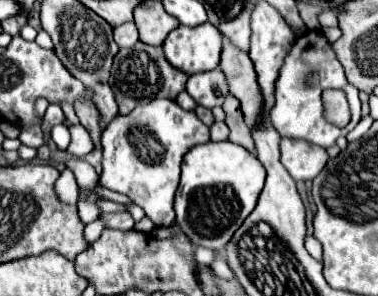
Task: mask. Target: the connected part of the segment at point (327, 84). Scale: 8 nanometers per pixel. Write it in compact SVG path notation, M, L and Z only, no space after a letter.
M307 31L305 35L297 37L289 55L283 61L283 67L279 71L279 77L275 81L275 105L271 107L271 125L277 129L281 137L291 137L291 139L303 139L309 143L315 143L323 149L333 147L337 137L347 135L359 121L361 121L361 99L359 91L349 85L349 95L351 95L351 109L353 109L353 119L349 127L339 129L333 123L325 119L325 107L321 93L323 89L347 89L347 77L343 73L343 67L339 59L335 57L335 51L327 37L319 31Z

